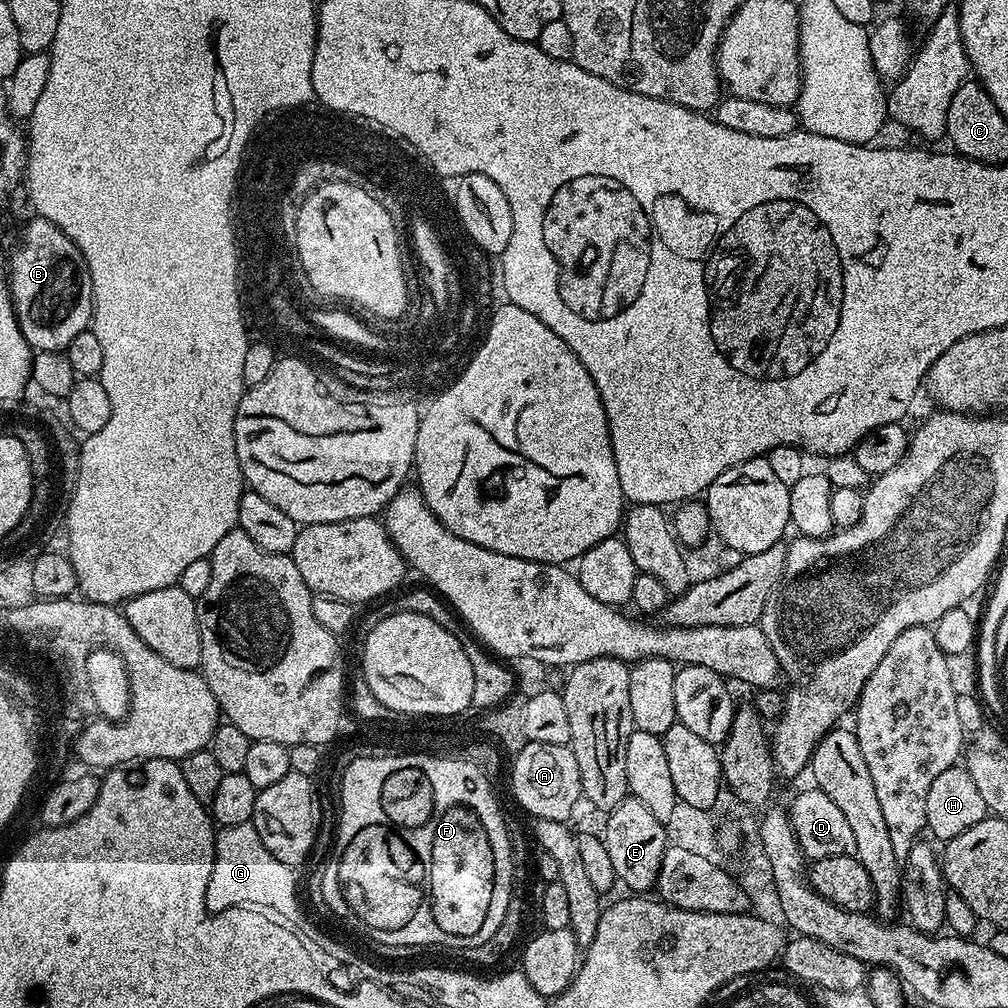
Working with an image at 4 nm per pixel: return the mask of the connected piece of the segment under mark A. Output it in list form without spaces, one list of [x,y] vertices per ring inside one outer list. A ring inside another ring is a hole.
[[[527,741],[520,752],[511,757],[512,761],[512,796],[536,820],[571,821],[576,803],[582,800],[582,774],[579,773],[578,761],[571,746],[550,746],[550,742]]]

